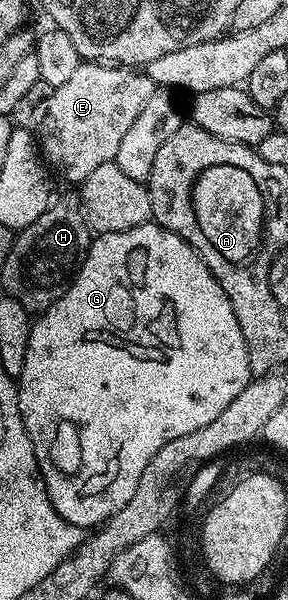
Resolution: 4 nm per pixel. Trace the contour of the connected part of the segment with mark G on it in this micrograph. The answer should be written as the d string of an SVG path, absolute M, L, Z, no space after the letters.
M157 223L97 234L90 242L90 249L78 268L78 274L74 276L74 282L60 299L56 299L56 303L37 314L31 324L28 355L24 355L24 371L16 378L18 406L26 433L34 444L38 471L46 485L46 494L50 496L52 507L69 525L79 525L83 531L89 530L89 525L101 526L116 511L120 511L128 499L132 499L136 483L140 483L140 475L144 475L144 467L148 467L148 459L152 459L152 455L156 455L164 443L172 443L172 439L180 439L180 435L188 435L188 431L196 431L212 423L212 419L216 419L216 415L220 415L220 411L224 411L224 407L228 407L228 403L232 403L232 399L236 399L236 395L240 395L240 391L244 391L251 380L248 351L244 335L240 335L240 323L236 323L236 311L232 311L232 303L228 303L224 287L220 287L212 271L208 271L200 255L189 243Z

